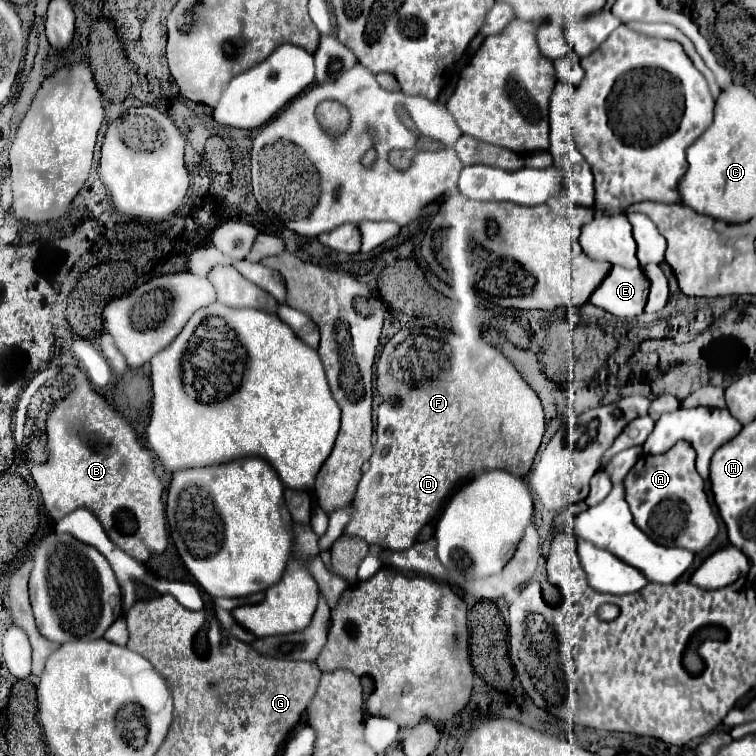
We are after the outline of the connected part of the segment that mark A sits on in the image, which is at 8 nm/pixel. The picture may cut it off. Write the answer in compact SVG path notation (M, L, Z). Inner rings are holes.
M680 440L666 454L642 456L638 464L628 472L624 486L626 486L626 502L634 516L634 524L648 538L652 538L662 546L686 548L698 554L704 548L708 548L710 542L718 536L718 520L704 492L704 480L696 472L694 460L696 452L692 444ZM670 500L674 500L674 504L678 506L678 514L660 510L660 506Z

